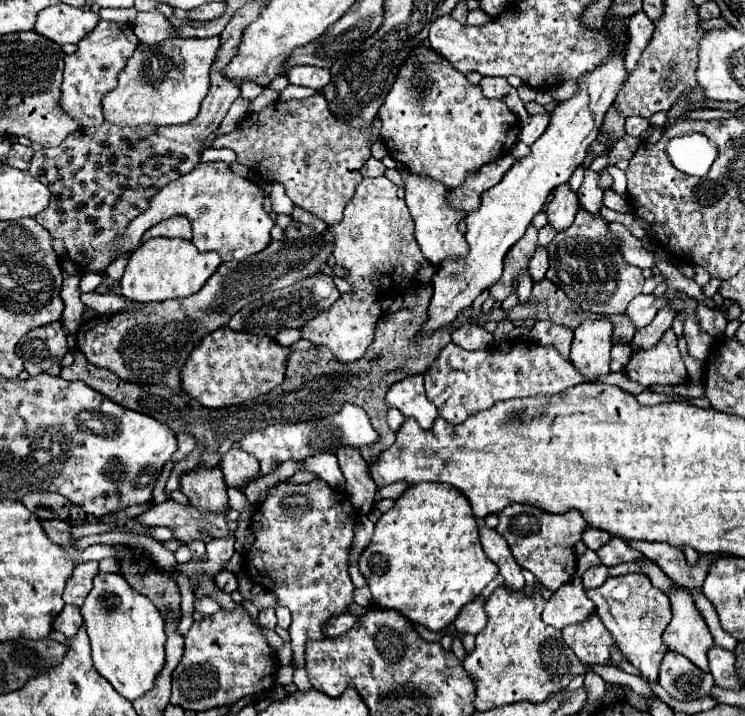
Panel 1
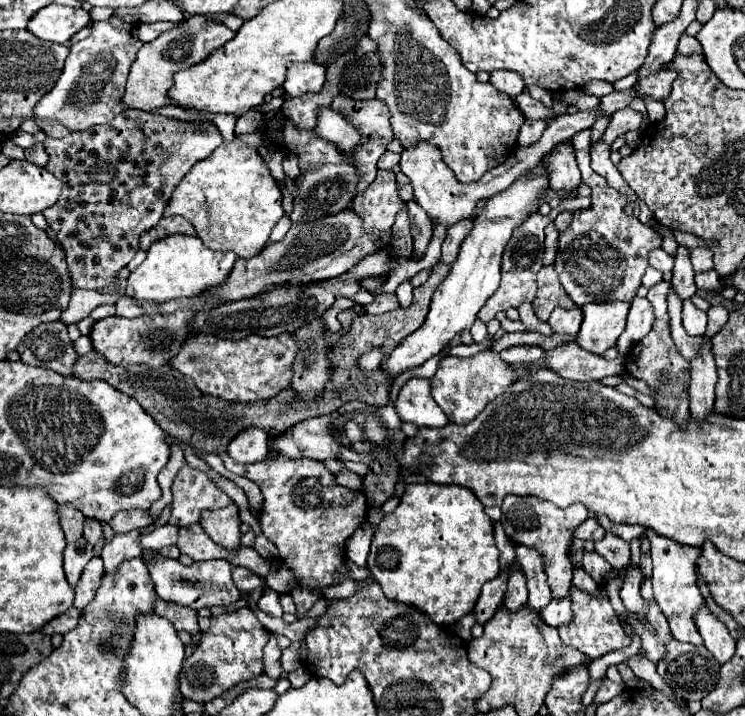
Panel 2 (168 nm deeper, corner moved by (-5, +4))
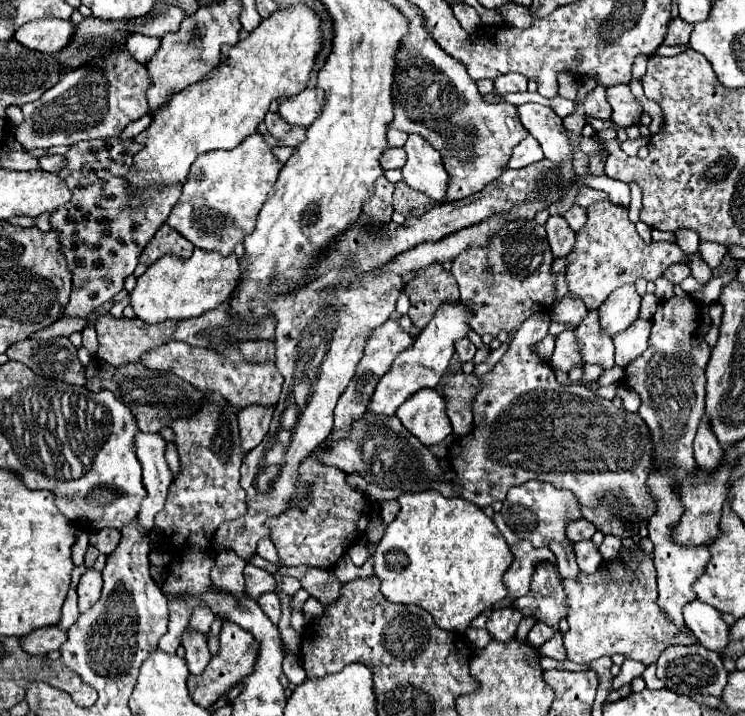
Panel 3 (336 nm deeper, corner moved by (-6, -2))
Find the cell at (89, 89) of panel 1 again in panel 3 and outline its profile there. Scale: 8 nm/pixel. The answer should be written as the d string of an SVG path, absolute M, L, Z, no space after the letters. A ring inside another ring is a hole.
M120 47L106 59L66 71L62 79L38 101L26 103L22 107L24 123L16 127L16 139L26 147L26 151L30 151L36 147L48 149L52 145L74 145L88 139L118 137L130 121L148 113L146 89L146 67L132 59L126 47Z

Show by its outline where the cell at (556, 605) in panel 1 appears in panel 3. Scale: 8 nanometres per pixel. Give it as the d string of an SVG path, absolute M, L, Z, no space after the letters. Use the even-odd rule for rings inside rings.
M538 621L528 633L528 643L532 643L534 647L540 647L548 639L552 639L556 633L558 633L558 629L550 629L550 625L546 625L544 621Z

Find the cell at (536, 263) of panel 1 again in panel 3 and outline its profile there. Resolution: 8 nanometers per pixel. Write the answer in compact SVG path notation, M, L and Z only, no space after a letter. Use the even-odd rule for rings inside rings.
M550 215L546 223L546 233L548 233L548 243L552 249L552 255L566 257L570 249L574 247L574 231L566 225L566 221L560 215Z

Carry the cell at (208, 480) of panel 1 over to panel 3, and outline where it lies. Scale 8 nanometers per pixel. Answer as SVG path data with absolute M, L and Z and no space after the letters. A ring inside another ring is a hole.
M222 549L222 553L216 555L214 559L214 569L212 569L212 585L234 593L234 595L244 595L244 567L248 563L242 561L236 553L230 553L230 549Z

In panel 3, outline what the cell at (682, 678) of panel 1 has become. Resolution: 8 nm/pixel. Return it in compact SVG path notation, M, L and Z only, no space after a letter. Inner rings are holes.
M700 643L694 645L672 645L662 651L658 657L658 679L666 685L666 689L680 693L680 695L712 695L712 697L722 697L722 689L726 687L728 673L722 665L722 657L710 649L706 649Z

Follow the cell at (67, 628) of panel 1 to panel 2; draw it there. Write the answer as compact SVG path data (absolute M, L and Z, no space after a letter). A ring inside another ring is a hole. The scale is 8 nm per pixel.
M71 607L71 609L67 609L63 615L59 615L59 617L51 619L49 623L45 623L45 625L41 627L41 633L49 635L49 637L51 637L51 635L55 635L55 633L65 635L65 633L69 633L71 629L75 629L75 627L77 627L77 621L79 621L79 609Z

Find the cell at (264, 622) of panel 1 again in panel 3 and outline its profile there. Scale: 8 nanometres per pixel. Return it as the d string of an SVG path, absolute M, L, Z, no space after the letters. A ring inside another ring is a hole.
M264 593L260 599L258 599L258 605L260 609L268 615L268 619L278 625L280 617L282 617L282 609L280 609L280 599L276 593Z

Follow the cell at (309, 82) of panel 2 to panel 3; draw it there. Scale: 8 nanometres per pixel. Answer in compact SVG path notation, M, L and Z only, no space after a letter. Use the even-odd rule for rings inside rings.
M314 87L314 89L304 89L294 97L280 97L278 101L280 101L278 111L286 123L310 127L320 113L320 107L324 103L324 93L322 89Z

